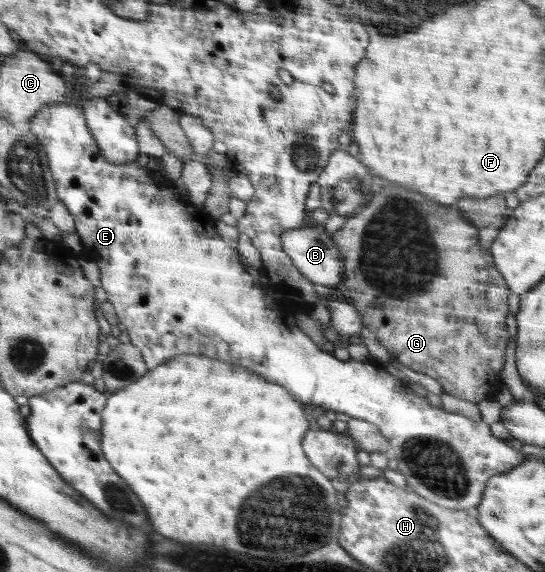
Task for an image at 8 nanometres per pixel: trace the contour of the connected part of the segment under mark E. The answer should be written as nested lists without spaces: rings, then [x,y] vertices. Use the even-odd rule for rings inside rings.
[[[68,99],[67,102],[53,102],[41,111],[37,112],[37,116],[29,120],[24,126],[37,137],[46,153],[49,169],[54,179],[54,188],[60,202],[67,207],[69,213],[73,215],[76,225],[76,232],[79,234],[82,245],[82,256],[91,261],[95,261],[100,269],[100,280],[103,289],[107,294],[107,302],[111,303],[114,311],[120,321],[120,326],[127,330],[130,337],[130,344],[140,351],[144,359],[146,367],[150,370],[179,355],[205,355],[212,359],[221,359],[232,365],[239,365],[255,371],[267,381],[273,381],[282,387],[285,387],[293,396],[299,400],[301,405],[313,405],[322,407],[323,410],[331,410],[333,412],[342,412],[355,419],[363,419],[368,423],[373,423],[390,445],[391,455],[397,460],[397,470],[405,476],[409,490],[415,494],[450,510],[467,510],[472,512],[473,509],[481,503],[481,499],[485,492],[488,480],[491,476],[503,473],[523,462],[524,456],[521,451],[517,451],[507,445],[506,441],[494,437],[490,430],[490,425],[480,421],[472,421],[459,413],[450,413],[440,407],[433,407],[429,404],[427,398],[415,394],[409,387],[409,382],[401,375],[390,370],[387,366],[378,365],[375,362],[363,363],[361,361],[339,361],[334,355],[330,355],[319,349],[317,345],[302,332],[293,321],[293,315],[286,312],[281,306],[274,303],[273,298],[265,294],[262,287],[253,276],[247,272],[247,266],[239,260],[237,249],[231,248],[223,241],[221,236],[216,233],[213,228],[214,220],[207,215],[198,213],[195,206],[189,203],[188,199],[177,196],[171,188],[171,179],[162,176],[156,172],[155,167],[141,167],[136,162],[125,164],[115,164],[109,162],[103,156],[101,149],[97,146],[93,134],[89,133],[87,122],[85,122],[85,114],[78,101]]]

